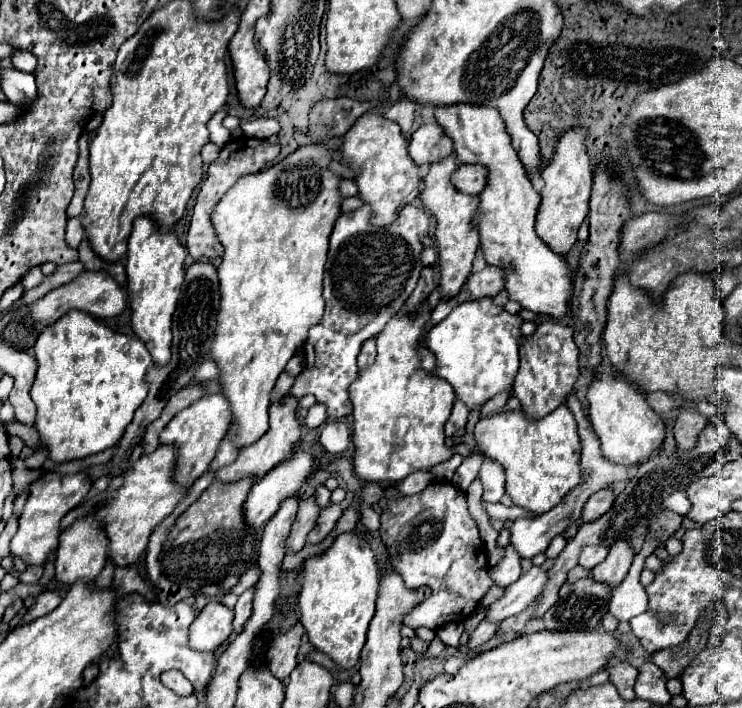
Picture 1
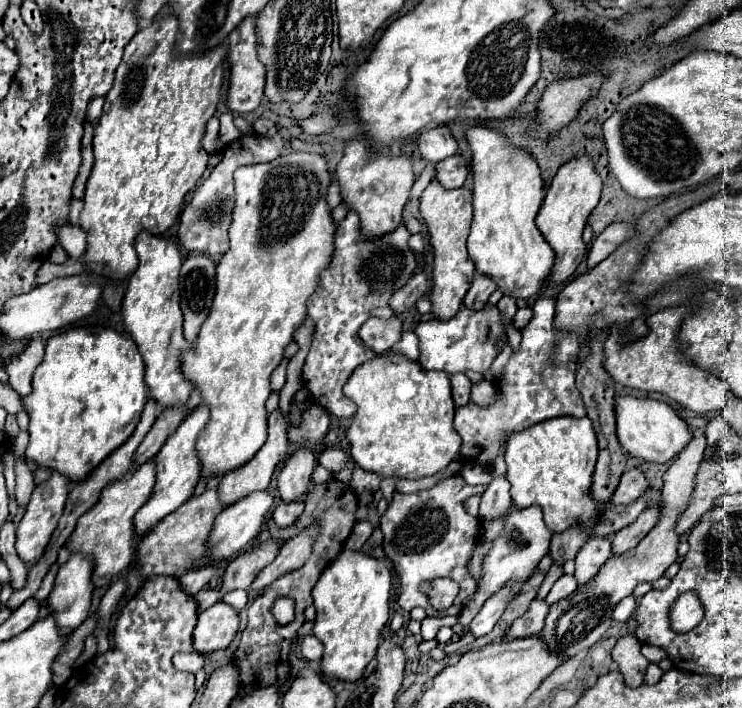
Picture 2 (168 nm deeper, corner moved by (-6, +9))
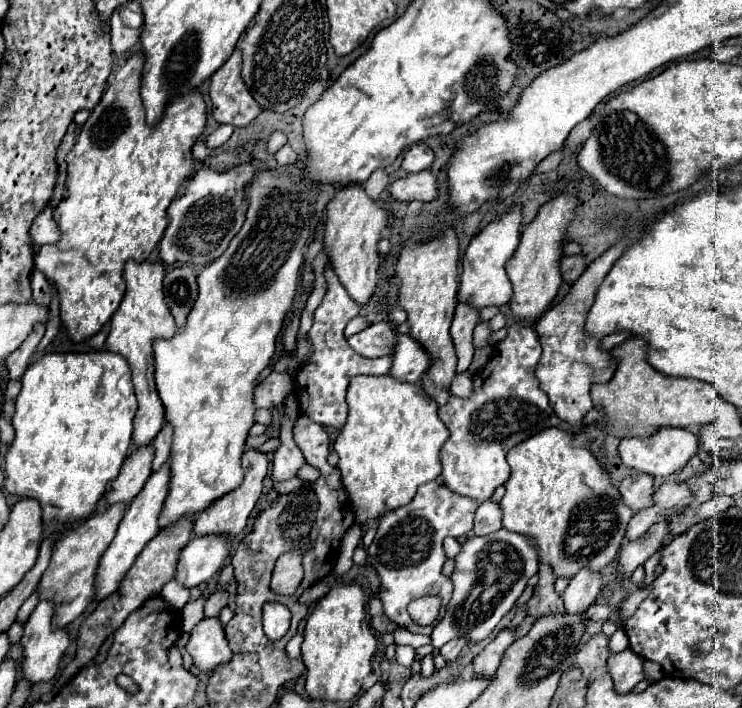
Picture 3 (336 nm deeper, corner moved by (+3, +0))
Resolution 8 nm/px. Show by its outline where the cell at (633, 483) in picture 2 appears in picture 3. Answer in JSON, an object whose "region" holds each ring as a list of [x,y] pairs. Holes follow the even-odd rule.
{"region":[[[640,474],[638,478],[624,478],[618,486],[620,496],[624,504],[632,510],[638,512],[646,506],[652,504],[652,494],[654,494],[654,478],[650,474]]]}

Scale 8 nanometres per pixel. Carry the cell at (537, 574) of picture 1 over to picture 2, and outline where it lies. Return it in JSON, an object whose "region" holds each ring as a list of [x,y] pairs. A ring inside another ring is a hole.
{"region":[[[501,589],[497,595],[493,595],[485,605],[483,609],[477,613],[477,617],[469,623],[469,629],[475,637],[481,637],[481,635],[487,635],[493,625],[499,621],[501,613],[505,611],[507,603],[513,599],[515,595],[509,591],[509,589]]]}

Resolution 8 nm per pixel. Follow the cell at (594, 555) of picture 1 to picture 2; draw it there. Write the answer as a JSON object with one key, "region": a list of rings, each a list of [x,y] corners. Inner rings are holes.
{"region":[[[589,539],[581,547],[581,551],[575,559],[575,563],[577,563],[575,579],[577,579],[577,583],[585,585],[587,581],[591,581],[609,557],[611,557],[611,541],[609,539]]]}

